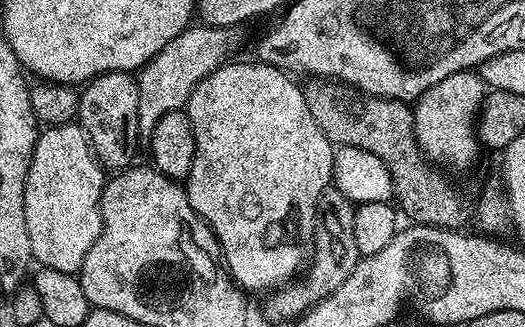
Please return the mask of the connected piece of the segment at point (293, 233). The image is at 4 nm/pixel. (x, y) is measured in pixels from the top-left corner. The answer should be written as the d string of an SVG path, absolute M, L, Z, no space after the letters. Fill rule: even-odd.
M229 61L225 63L214 73L210 73L210 77L206 77L194 89L194 93L190 93L186 110L194 125L194 145L196 148L194 149L194 165L186 180L186 190L190 205L200 214L201 220L207 223L215 233L218 248L220 247L221 253L224 254L225 264L223 263L223 266L232 282L244 293L249 293L248 291L271 293L293 282L297 278L298 272L305 266L316 225L316 208L320 206L322 193L329 190L332 183L334 145L326 137L326 133L322 133L322 129L318 129L314 117L310 117L308 96L302 87L300 91L299 85L292 80L295 78L291 74L279 71L277 67L271 67L268 63L251 62L235 63L235 61Z

